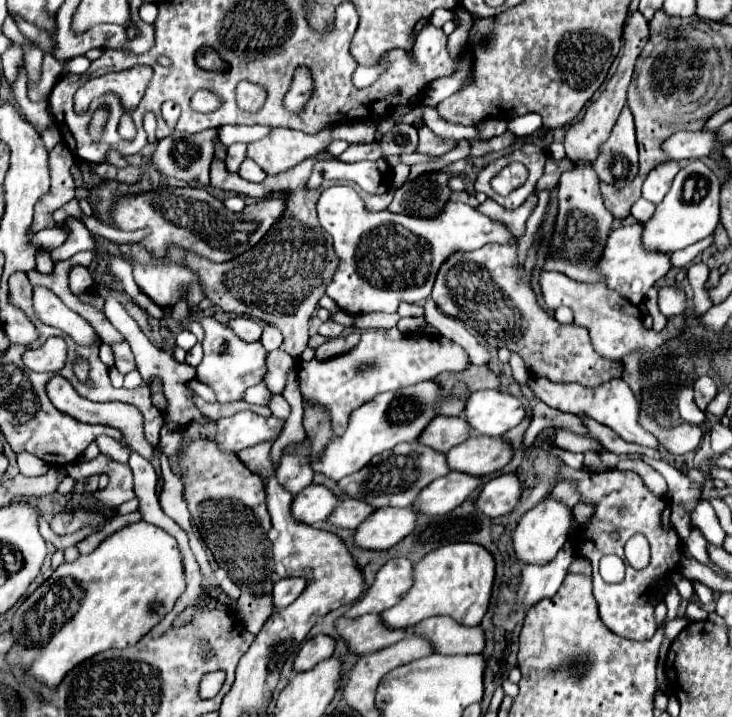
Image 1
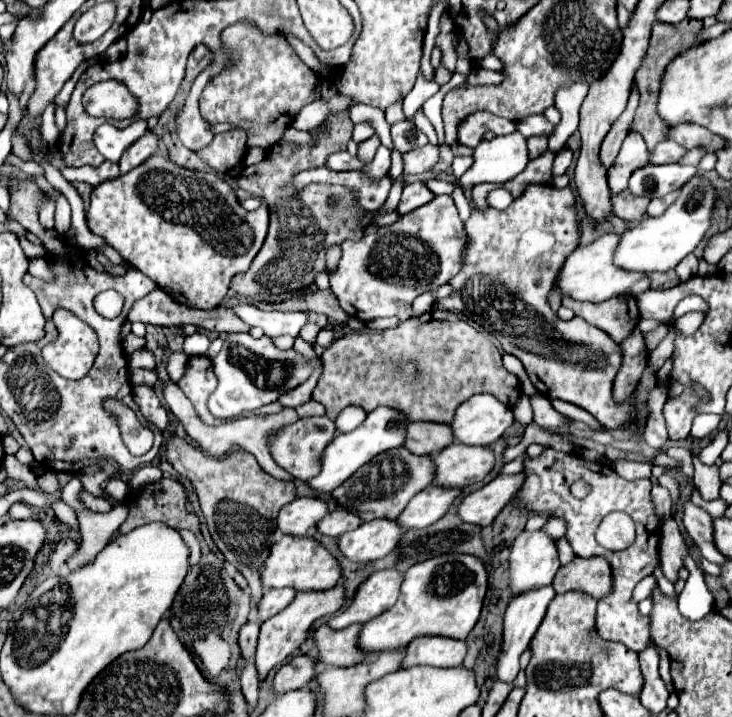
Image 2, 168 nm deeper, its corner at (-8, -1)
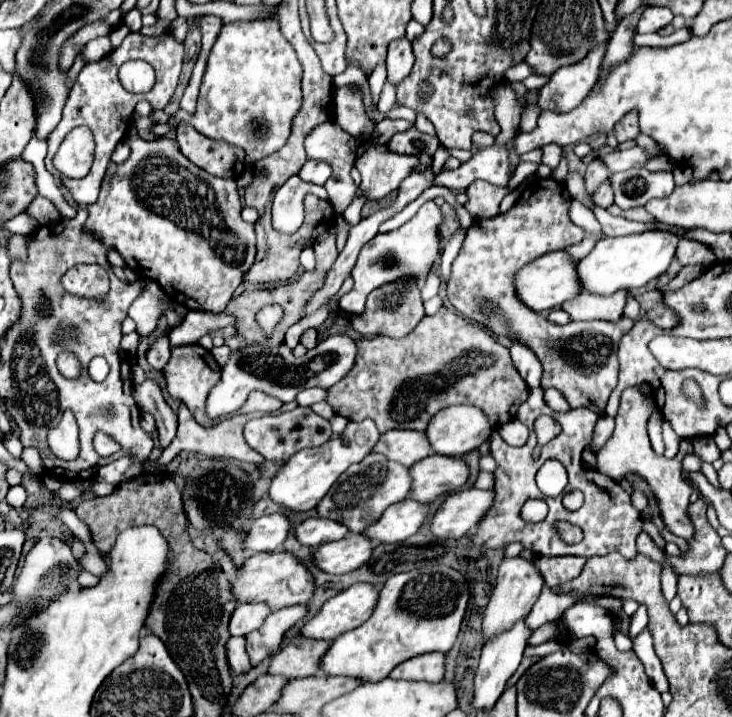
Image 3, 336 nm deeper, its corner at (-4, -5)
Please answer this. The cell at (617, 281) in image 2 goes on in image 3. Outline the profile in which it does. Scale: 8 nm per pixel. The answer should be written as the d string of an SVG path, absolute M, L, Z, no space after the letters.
M558 250L558 252L548 252L546 256L538 256L538 260L532 260L524 268L520 268L520 272L514 276L514 290L518 300L522 300L522 304L526 304L534 312L542 312L558 308L562 302L578 296L582 288L578 282L576 264L570 260L566 252Z

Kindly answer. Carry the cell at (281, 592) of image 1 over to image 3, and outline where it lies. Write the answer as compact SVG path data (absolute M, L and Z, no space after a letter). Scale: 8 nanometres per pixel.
M240 604L230 618L230 634L246 636L248 632L260 628L270 612L272 610L266 604Z

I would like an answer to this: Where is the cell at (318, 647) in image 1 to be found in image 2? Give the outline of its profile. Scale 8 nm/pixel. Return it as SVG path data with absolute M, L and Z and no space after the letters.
M298 654L298 656L294 656L274 676L274 688L276 688L276 692L282 694L282 692L288 692L288 690L304 688L314 678L314 674L316 674L314 670L316 670L314 656L310 656L310 654Z

